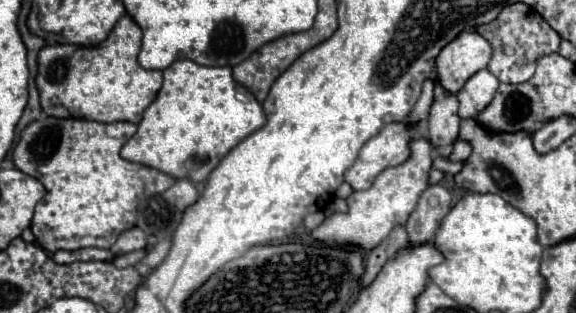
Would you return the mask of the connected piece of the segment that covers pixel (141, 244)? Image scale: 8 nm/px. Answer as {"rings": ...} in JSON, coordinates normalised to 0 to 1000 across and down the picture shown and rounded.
{"rings":[[[224,728],[217,741],[210,741],[210,754],[203,760],[203,773],[193,786],[193,805],[200,818],[207,812],[220,812],[231,799],[245,799],[255,786],[255,754],[252,741],[245,741],[241,728]]]}

